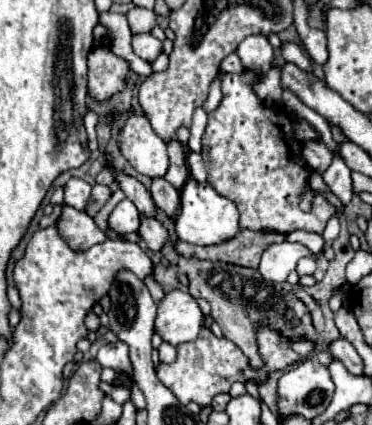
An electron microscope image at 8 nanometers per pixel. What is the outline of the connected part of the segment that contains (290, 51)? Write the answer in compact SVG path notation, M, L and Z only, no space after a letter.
M282 42L282 56L284 56L284 60L294 62L296 66L302 66L302 70L312 70L308 56L302 52L302 46L298 46L294 42Z

